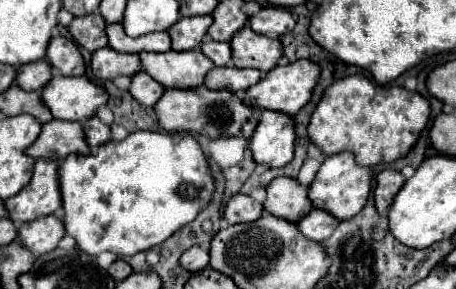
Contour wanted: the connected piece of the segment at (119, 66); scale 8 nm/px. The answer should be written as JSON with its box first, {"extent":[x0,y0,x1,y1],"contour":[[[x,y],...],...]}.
{"extent":[91,47,141,79],"contour":[[[103,47],[91,57],[93,75],[99,79],[115,79],[119,75],[135,75],[141,69],[139,55],[123,55],[111,51],[111,47]]]}

